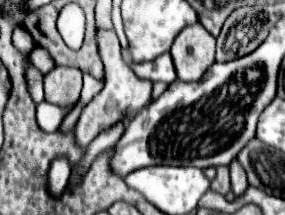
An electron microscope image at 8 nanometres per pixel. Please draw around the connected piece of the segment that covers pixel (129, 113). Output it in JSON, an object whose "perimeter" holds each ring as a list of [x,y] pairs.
{"perimeter":[[[95,28],[95,44],[105,68],[105,86],[103,90],[93,96],[93,100],[83,108],[73,134],[75,134],[75,144],[77,146],[87,146],[101,130],[113,126],[115,122],[119,122],[121,118],[133,118],[149,100],[151,100],[151,82],[149,80],[141,80],[135,76],[135,72],[129,68],[129,64],[123,60],[121,56],[121,46],[117,40],[117,34],[113,30],[103,30],[103,28]]]}

